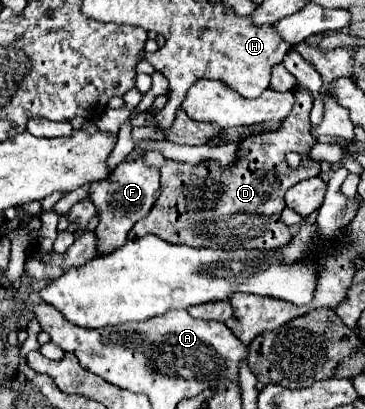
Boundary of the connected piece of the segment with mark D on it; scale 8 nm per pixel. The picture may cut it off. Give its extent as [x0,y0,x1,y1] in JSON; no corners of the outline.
[133,86,317,250]

